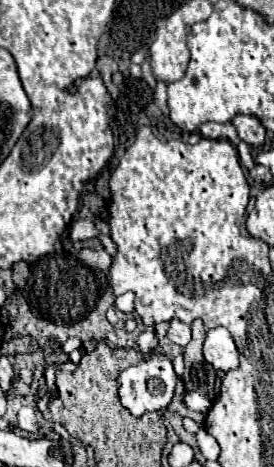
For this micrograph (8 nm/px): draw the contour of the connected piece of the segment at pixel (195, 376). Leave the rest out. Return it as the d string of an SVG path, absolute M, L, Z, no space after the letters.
M195 320L191 324L193 340L185 346L185 372L183 372L183 384L187 392L199 392L207 394L211 384L215 384L215 368L205 362L201 354L201 346L205 340L205 328L201 320Z

